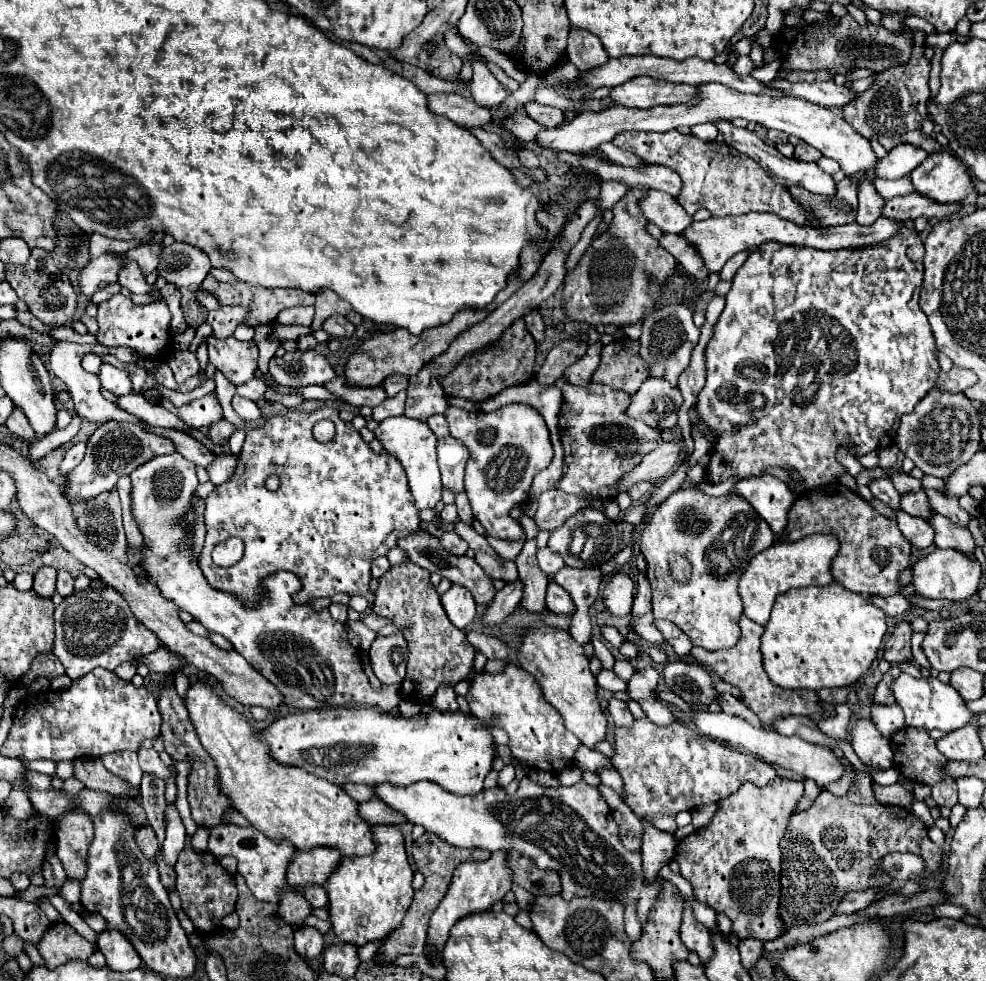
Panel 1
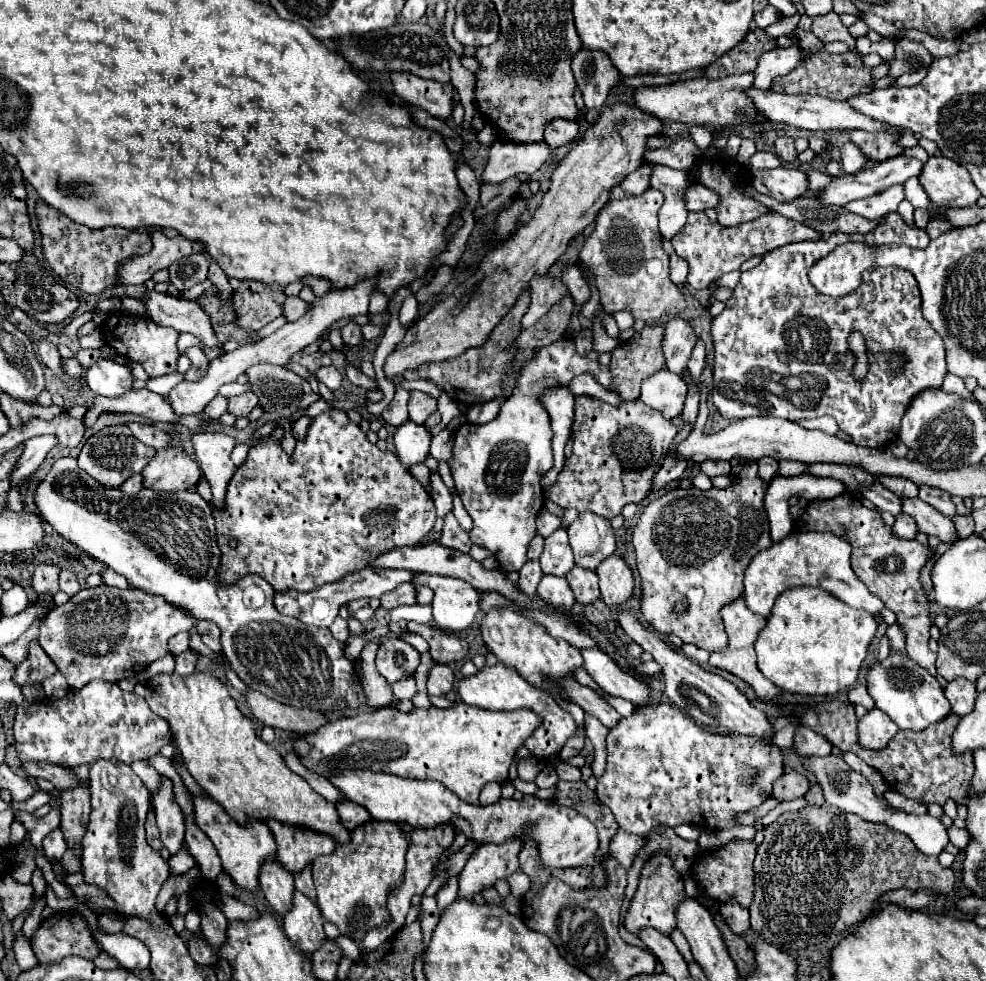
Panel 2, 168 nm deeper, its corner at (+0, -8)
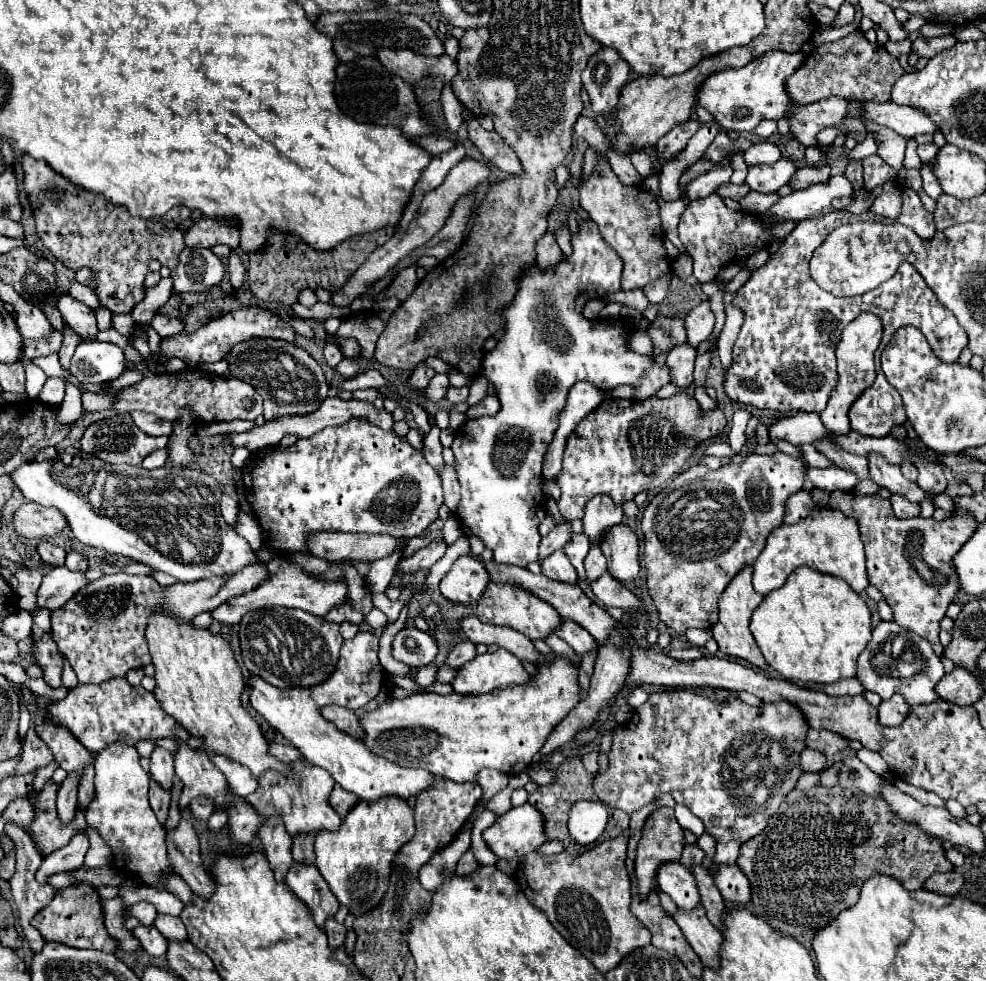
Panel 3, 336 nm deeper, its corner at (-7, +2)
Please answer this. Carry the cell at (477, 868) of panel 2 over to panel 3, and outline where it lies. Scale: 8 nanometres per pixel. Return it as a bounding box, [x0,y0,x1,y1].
[483,803,547,859]

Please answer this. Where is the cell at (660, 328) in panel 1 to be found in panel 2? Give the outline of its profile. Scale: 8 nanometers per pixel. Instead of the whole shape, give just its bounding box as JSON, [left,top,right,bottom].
[662,317,696,373]

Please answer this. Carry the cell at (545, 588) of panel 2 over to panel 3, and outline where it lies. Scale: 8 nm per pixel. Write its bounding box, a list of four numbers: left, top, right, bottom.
[541,551,577,585]

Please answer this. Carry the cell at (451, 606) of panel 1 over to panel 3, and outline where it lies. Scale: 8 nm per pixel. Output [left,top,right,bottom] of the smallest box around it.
[441,555,489,603]

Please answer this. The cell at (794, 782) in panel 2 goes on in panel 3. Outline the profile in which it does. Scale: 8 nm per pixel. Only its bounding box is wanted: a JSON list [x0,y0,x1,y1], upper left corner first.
[801,749,827,773]

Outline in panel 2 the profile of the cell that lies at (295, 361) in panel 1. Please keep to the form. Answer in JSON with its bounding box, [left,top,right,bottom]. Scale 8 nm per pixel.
[324,365,342,391]

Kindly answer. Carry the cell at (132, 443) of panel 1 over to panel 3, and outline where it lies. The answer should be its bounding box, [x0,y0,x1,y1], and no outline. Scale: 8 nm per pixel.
[81,413,169,465]

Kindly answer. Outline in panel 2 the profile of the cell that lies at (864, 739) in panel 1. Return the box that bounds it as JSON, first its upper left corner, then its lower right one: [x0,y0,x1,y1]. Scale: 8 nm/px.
[858,709,898,749]

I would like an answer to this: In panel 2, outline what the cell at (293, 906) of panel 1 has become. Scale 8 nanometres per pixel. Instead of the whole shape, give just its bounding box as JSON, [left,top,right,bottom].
[260,859,294,915]

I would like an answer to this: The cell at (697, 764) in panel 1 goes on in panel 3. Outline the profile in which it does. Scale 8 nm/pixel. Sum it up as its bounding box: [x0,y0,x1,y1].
[595,689,809,865]

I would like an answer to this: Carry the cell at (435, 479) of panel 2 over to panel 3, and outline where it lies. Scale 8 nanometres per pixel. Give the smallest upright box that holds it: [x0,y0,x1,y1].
[423,425,445,473]

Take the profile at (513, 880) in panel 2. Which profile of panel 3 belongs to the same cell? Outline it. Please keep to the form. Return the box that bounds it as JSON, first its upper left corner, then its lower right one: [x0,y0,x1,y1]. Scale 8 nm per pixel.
[536,840,563,855]

